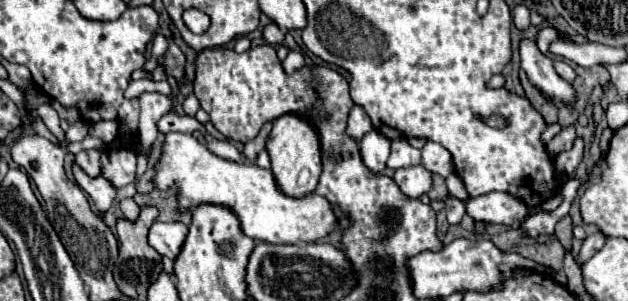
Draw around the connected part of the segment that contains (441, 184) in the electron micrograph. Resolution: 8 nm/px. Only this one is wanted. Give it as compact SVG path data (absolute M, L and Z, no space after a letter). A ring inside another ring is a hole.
M433 174L432 180L432 189L428 192L428 196L431 200L433 200L434 197L447 196L449 194L443 177L438 174Z

